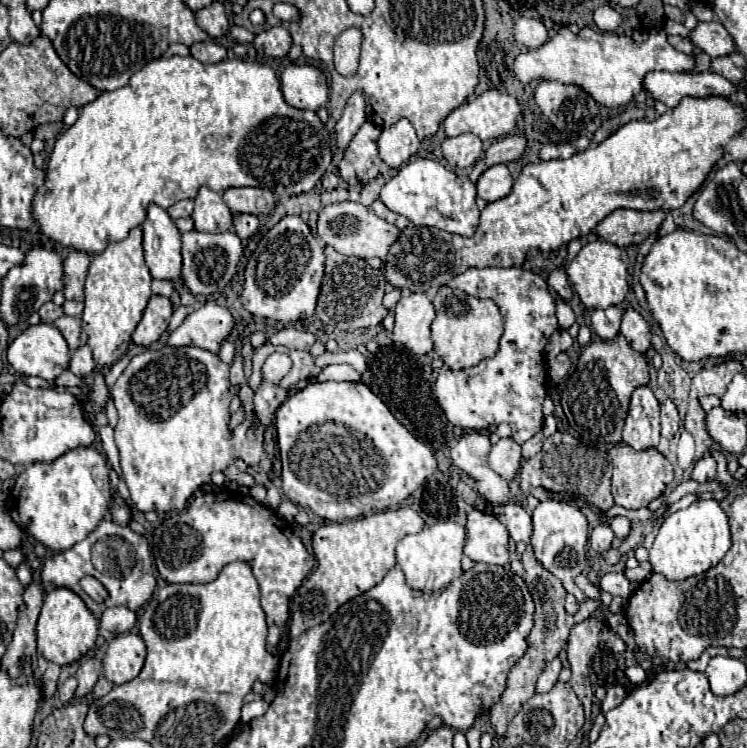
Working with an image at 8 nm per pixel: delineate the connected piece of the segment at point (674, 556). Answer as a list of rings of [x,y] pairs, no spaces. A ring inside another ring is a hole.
[[[701,499],[665,519],[653,547],[649,549],[649,563],[653,565],[655,573],[665,575],[669,581],[683,581],[715,567],[725,557],[729,547],[731,533],[725,511],[715,499]]]

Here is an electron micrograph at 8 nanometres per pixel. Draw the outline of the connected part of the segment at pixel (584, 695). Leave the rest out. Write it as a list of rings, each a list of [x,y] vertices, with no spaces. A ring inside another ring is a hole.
[[[585,619],[583,623],[575,625],[569,635],[567,643],[567,659],[571,665],[571,687],[581,699],[585,712],[585,722],[583,728],[592,727],[591,708],[593,705],[594,690],[589,683],[589,663],[601,643],[607,643],[615,651],[627,651],[625,643],[605,625],[603,619]]]

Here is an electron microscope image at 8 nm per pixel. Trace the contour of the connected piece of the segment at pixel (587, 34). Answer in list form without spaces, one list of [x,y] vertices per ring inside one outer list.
[[[563,27],[555,37],[541,47],[531,49],[515,57],[513,73],[521,83],[537,79],[559,81],[565,85],[577,85],[589,93],[597,103],[607,107],[627,105],[641,89],[641,81],[649,71],[691,71],[693,57],[673,49],[667,43],[667,33],[651,33],[647,41],[637,43],[627,35],[601,33],[591,27],[583,27],[577,35]]]

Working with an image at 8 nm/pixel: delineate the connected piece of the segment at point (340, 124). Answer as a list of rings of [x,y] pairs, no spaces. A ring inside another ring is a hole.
[[[353,93],[343,109],[341,119],[335,125],[335,147],[339,151],[345,151],[345,147],[349,145],[349,141],[363,123],[365,123],[365,99],[363,93]]]

